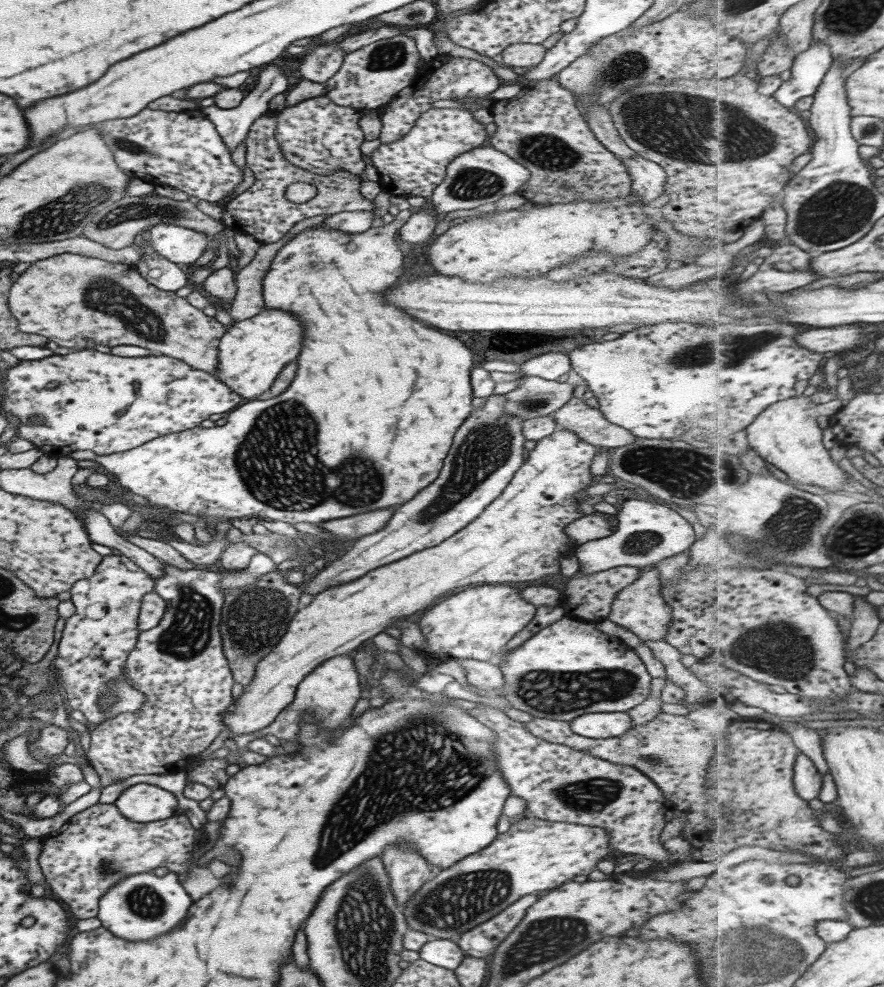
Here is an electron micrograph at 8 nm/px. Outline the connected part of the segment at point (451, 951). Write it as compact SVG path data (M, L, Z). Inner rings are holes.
M431 939L419 947L418 958L453 971L463 960L464 952L452 940Z

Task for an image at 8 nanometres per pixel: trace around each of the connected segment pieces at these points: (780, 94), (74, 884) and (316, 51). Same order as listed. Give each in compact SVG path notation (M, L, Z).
M812 42L807 51L796 56L789 80L775 92L774 98L785 108L795 110L801 98L817 94L834 61L829 43Z
M95 803L81 812L70 816L57 830L41 839L42 847L37 862L49 884L49 890L59 898L65 908L77 919L93 918L98 913L98 900L109 890L109 886L117 884L121 878L150 872L154 868L167 868L179 878L183 878L187 871L195 866L195 828L191 826L184 813L173 814L169 818L148 823L134 823L127 820L111 804Z
M326 44L309 47L301 59L297 59L298 79L309 82L325 83L341 66L344 52L336 45Z

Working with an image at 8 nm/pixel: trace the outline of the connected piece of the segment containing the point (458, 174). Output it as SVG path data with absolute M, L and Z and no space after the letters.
M492 147L473 148L468 152L457 156L446 166L446 171L441 181L432 190L432 196L428 202L433 212L438 217L443 217L453 210L465 210L494 203L501 196L519 192L522 184L529 178L529 171L519 163L498 152Z

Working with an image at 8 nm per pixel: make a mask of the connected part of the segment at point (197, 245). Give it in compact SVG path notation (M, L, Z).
M156 224L145 231L148 244L159 256L183 268L203 254L209 240L215 243L212 237L173 224Z

